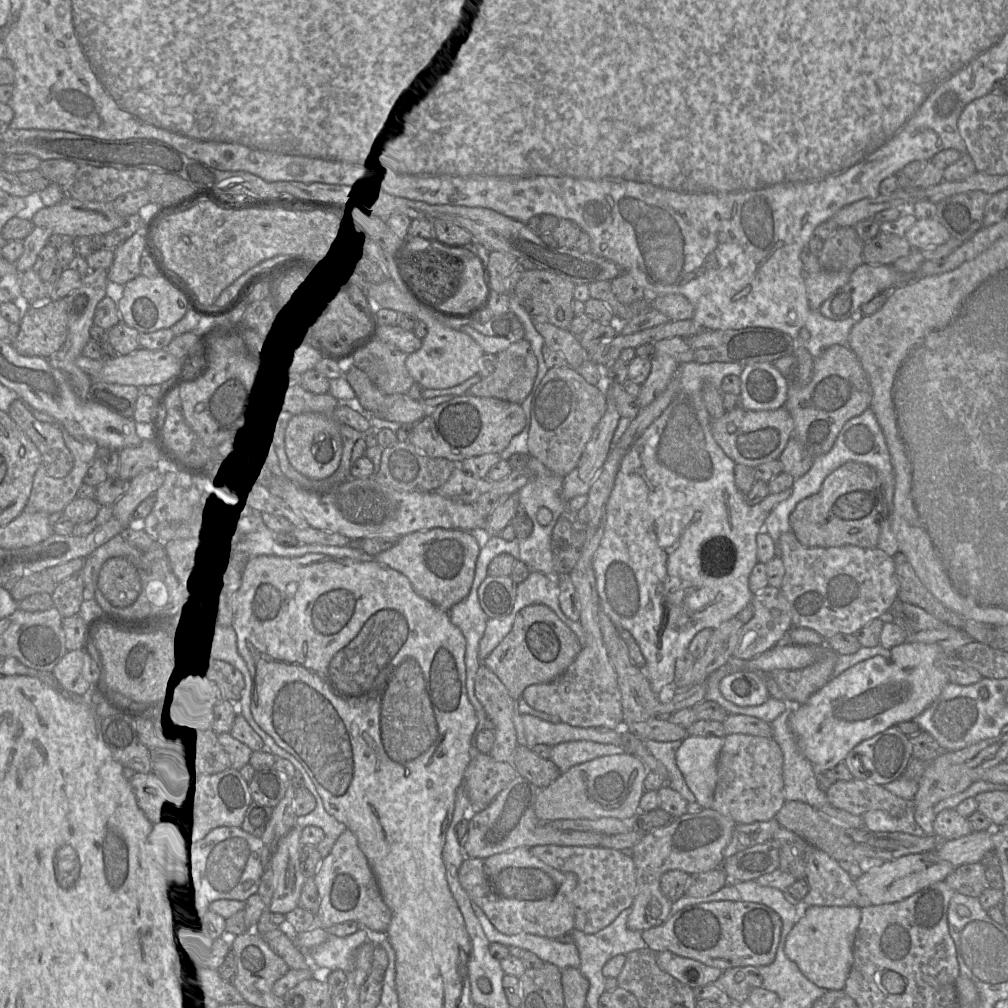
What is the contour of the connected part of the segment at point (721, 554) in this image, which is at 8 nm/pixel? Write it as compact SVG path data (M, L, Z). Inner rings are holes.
M693 361L679 364L676 372L679 379L678 393L623 457L606 505L604 534L593 558L600 609L610 618L616 628L626 629L635 639L646 660L644 672L650 681L652 691L657 695L664 686L674 681L676 660L688 650L695 635L703 629L716 629L723 622L736 617L740 611L749 605L753 597L749 588L749 576L758 563L756 537L763 530L764 522L769 513L762 510L759 504L748 505L745 495L737 488L734 475L736 463L724 453L715 441L711 431L712 419L702 397L705 386L711 385L718 389L722 388L724 377L727 375L740 376L743 368L740 364L726 362L700 364Z

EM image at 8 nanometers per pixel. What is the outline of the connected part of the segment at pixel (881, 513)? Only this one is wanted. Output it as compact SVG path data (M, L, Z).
M850 461L830 473L818 493L800 501L789 520L796 538L805 547L855 545L876 548L887 515L885 490L876 470L869 465Z

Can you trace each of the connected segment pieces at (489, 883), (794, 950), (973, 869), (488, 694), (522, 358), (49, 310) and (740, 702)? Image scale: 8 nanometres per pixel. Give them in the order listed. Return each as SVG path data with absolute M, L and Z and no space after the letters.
M519 847L487 858L465 857L458 879L472 904L479 906L493 926L505 935L528 933L556 939L574 928L574 890L577 876L561 872Z
M809 906L788 933L785 954L818 987L843 990L853 964L853 945L860 920L858 906Z
M980 862L956 867L945 881L955 892L976 898L989 887L986 868Z
M481 663L475 675L474 693L494 724L493 732L495 734L495 740L489 755L499 762L511 761L513 752L518 746L516 730L513 723L516 700L510 696L508 689L498 676L483 663Z
M523 338L497 354L493 372L472 385L466 394L478 397L495 397L522 404L534 387L538 360L530 342Z
M63 299L31 303L19 326L19 334L12 342L16 351L24 356L49 358L67 337L66 303Z
M738 671L725 676L719 689L725 699L737 706L758 706L770 697L767 686L758 672Z

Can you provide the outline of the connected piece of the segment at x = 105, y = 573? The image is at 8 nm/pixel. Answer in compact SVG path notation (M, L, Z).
M111 558L100 570L97 588L112 606L124 608L137 600L142 585L132 563L124 558Z

